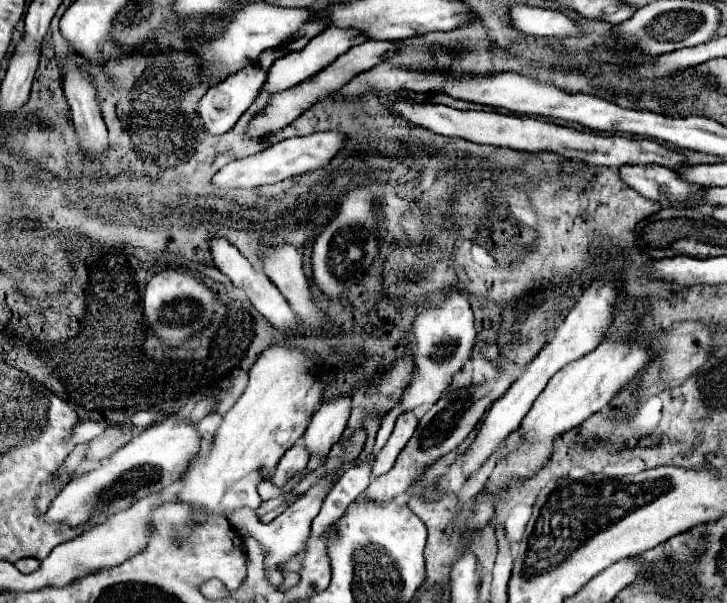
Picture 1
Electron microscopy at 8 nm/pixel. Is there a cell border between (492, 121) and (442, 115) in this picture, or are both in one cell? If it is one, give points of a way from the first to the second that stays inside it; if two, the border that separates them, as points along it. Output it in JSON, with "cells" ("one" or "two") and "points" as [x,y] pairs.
{"cells":"one","points":[[467,121]]}

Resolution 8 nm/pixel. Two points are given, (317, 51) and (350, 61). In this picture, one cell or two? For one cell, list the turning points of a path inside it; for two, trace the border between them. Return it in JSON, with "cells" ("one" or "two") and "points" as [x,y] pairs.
{"cells":"two","points":[[297,85],[335,62],[341,54],[345,54],[353,46],[358,46],[368,40]]}

